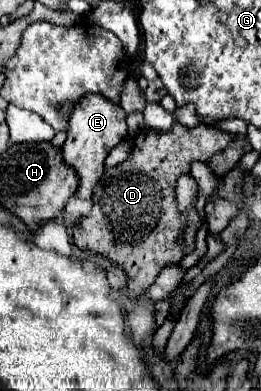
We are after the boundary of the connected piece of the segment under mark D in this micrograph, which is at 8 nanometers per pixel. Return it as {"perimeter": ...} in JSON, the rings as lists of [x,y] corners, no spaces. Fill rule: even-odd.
{"perimeter":[[[178,122],[170,132],[140,130],[134,138],[132,154],[122,164],[104,172],[92,196],[90,216],[82,218],[80,228],[74,230],[74,244],[122,268],[128,280],[130,300],[142,296],[154,284],[162,268],[178,264],[184,254],[194,250],[200,214],[196,208],[190,208],[188,220],[182,220],[174,198],[176,180],[180,174],[190,172],[194,160],[206,162],[210,156],[230,146],[232,140],[232,134],[206,124],[188,128]],[[180,230],[184,230],[186,246],[176,244]]]}

